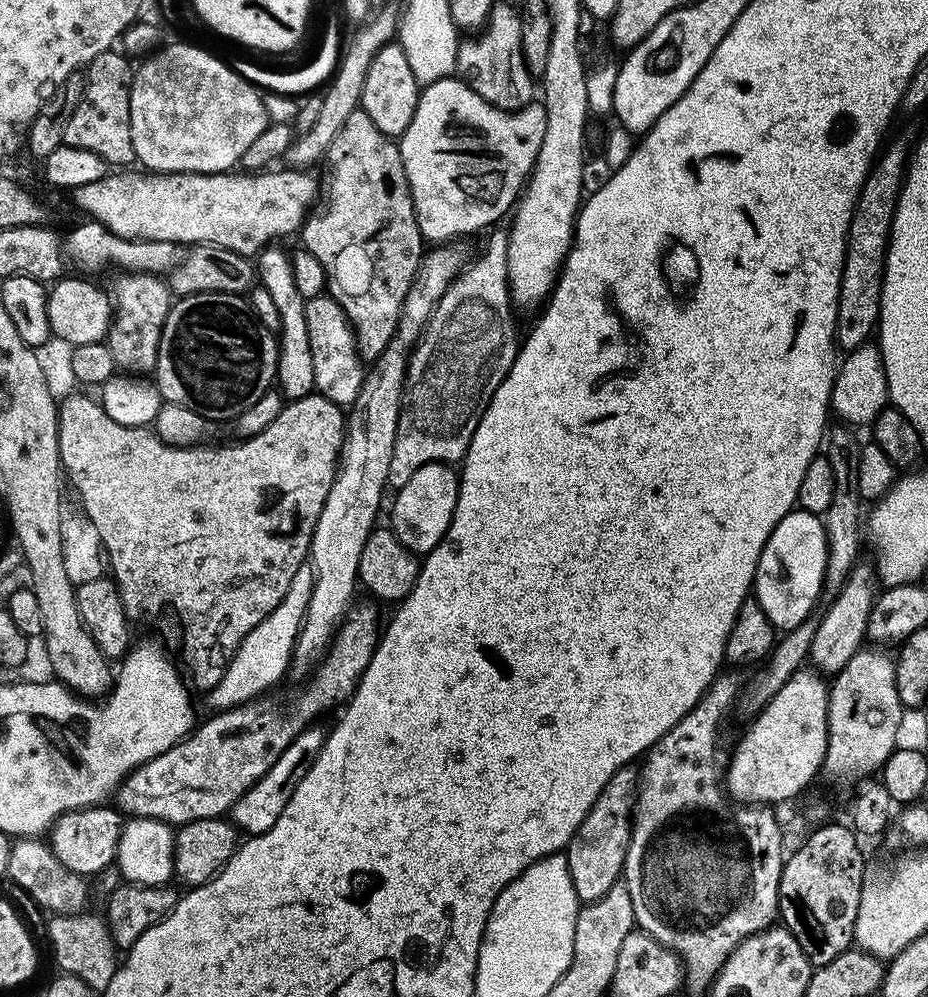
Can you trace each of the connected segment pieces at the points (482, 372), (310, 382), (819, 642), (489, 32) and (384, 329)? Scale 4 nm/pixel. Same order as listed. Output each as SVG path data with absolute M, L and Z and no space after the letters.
M495 232L485 242L484 253L442 294L409 355L388 471L393 489L410 482L410 474L422 466L463 461L482 414L516 361L522 336L516 333L517 313L508 288L508 233Z
M269 246L255 257L256 275L259 287L270 294L274 306L278 306L278 347L280 357L276 363L275 383L285 401L297 400L303 396L313 395L316 383L314 382L314 358L310 354L310 333L306 330L306 310L304 296L298 294L298 286L294 286L294 270L289 253L283 252L280 246Z
M864 562L857 563L856 567L852 569L852 575L844 583L842 591L831 599L833 600L832 609L825 616L819 617L810 660L811 663L817 664L813 665L821 673L835 674L840 672L846 666L846 662L850 662L850 658L854 658L854 654L860 651L865 643L868 634L868 619L874 603L871 580L874 580L873 569L869 565L867 568Z
M493 3L483 27L469 35L472 36L469 40L461 39L456 49L456 72L464 83L470 85L483 100L503 112L525 108L534 100L534 77L524 60L524 21L521 9L519 12L508 4Z
M358 110L346 118L342 130L338 130L338 138L334 138L328 147L327 164L328 205L324 208L323 216L312 214L305 219L298 236L304 239L301 240L303 248L314 254L318 262L322 262L328 283L327 295L335 298L338 306L342 306L348 321L355 328L361 357L375 358L384 353L392 335L396 333L400 311L416 277L426 241L416 221L412 191L397 141L382 134L382 130L374 126L368 112Z

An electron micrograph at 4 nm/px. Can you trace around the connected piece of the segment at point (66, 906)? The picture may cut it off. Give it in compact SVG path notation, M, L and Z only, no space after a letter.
M16 838L11 841L8 850L8 871L7 879L10 878L30 899L36 904L41 904L44 908L49 908L49 913L83 913L89 906L88 904L88 884L85 877L77 872L72 872L52 853L51 847L40 838Z

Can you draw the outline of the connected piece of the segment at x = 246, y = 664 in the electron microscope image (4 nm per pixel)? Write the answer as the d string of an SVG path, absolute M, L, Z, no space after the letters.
M305 562L298 574L294 574L294 582L290 582L290 590L286 598L269 616L265 618L250 634L246 634L244 641L236 649L235 656L228 661L228 668L224 671L222 682L207 693L206 700L212 710L237 708L239 704L263 697L263 692L271 684L276 684L283 678L284 672L289 671L290 661L293 658L296 639L299 638L301 624L308 609L308 599L312 593L312 566Z

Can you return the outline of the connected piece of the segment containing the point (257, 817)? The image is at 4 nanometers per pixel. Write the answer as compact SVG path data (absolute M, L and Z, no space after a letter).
M309 726L300 732L298 738L294 738L288 749L276 759L274 766L270 766L268 773L254 786L250 786L250 790L246 790L246 794L242 794L238 802L234 802L230 819L241 833L261 836L263 832L270 830L270 826L274 826L274 822L278 822L282 810L286 810L286 802L290 802L290 794L294 794L298 782L302 782L322 750L326 732L325 729L316 727L320 726Z

